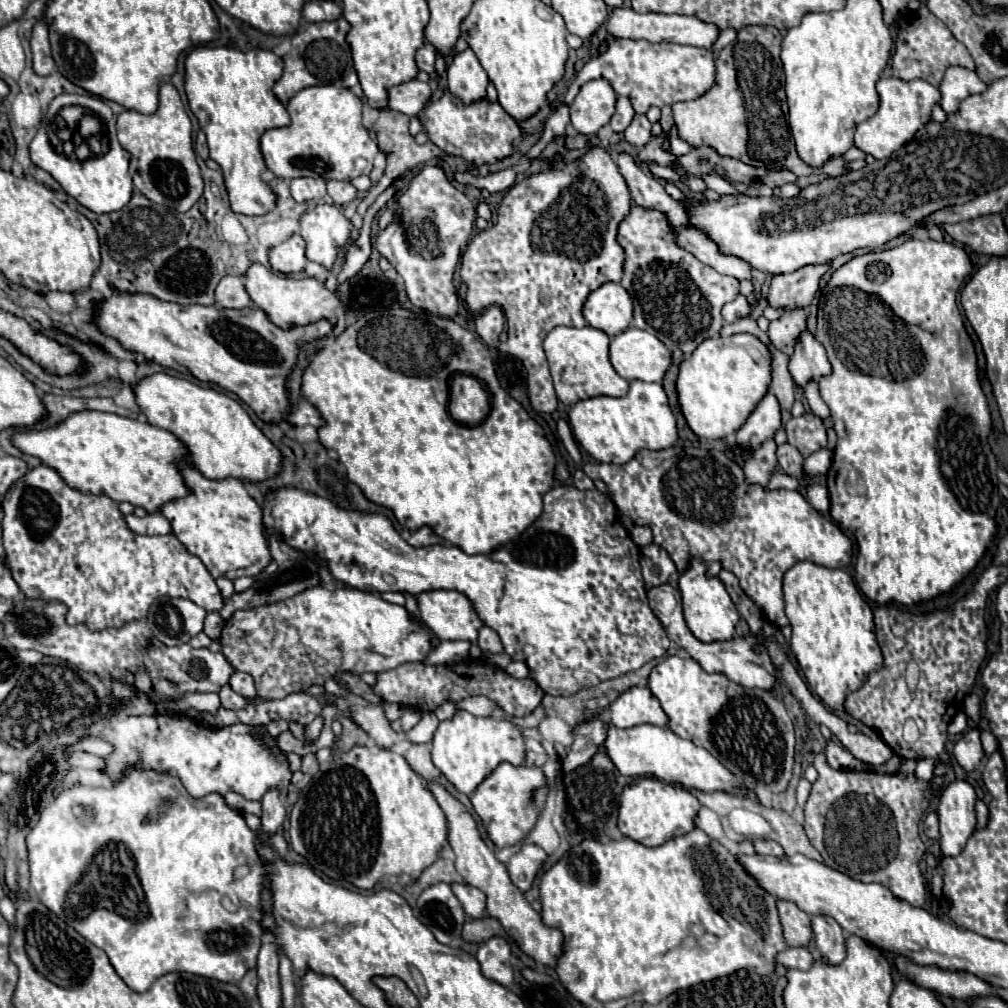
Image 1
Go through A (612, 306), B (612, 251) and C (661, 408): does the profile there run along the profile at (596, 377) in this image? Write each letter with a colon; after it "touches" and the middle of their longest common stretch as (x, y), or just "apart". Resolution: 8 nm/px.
A: touches (599, 329)
B: touches (547, 358)
C: touches (602, 395)

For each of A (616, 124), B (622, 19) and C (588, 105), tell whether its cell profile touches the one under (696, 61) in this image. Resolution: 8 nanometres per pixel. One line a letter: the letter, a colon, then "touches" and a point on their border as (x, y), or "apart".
A: touches (629, 101)
B: touches (661, 42)
C: touches (596, 79)

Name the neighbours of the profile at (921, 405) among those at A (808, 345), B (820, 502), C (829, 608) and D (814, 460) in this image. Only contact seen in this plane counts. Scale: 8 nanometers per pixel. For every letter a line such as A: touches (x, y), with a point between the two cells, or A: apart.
A: touches (827, 357)
B: touches (828, 500)
C: touches (860, 591)
D: touches (830, 463)

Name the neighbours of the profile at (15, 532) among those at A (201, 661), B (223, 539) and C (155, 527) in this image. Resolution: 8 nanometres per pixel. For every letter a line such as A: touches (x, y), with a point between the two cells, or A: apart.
A: touches (81, 624)
B: touches (194, 554)
C: touches (142, 534)

